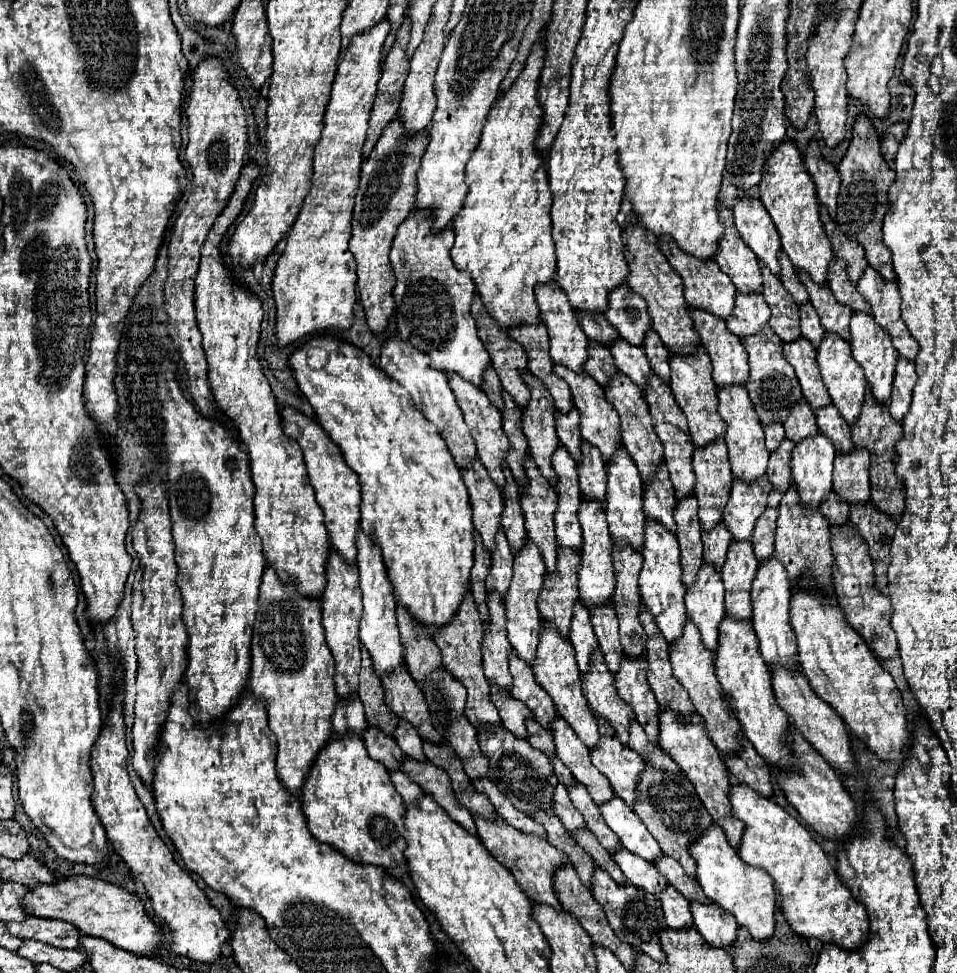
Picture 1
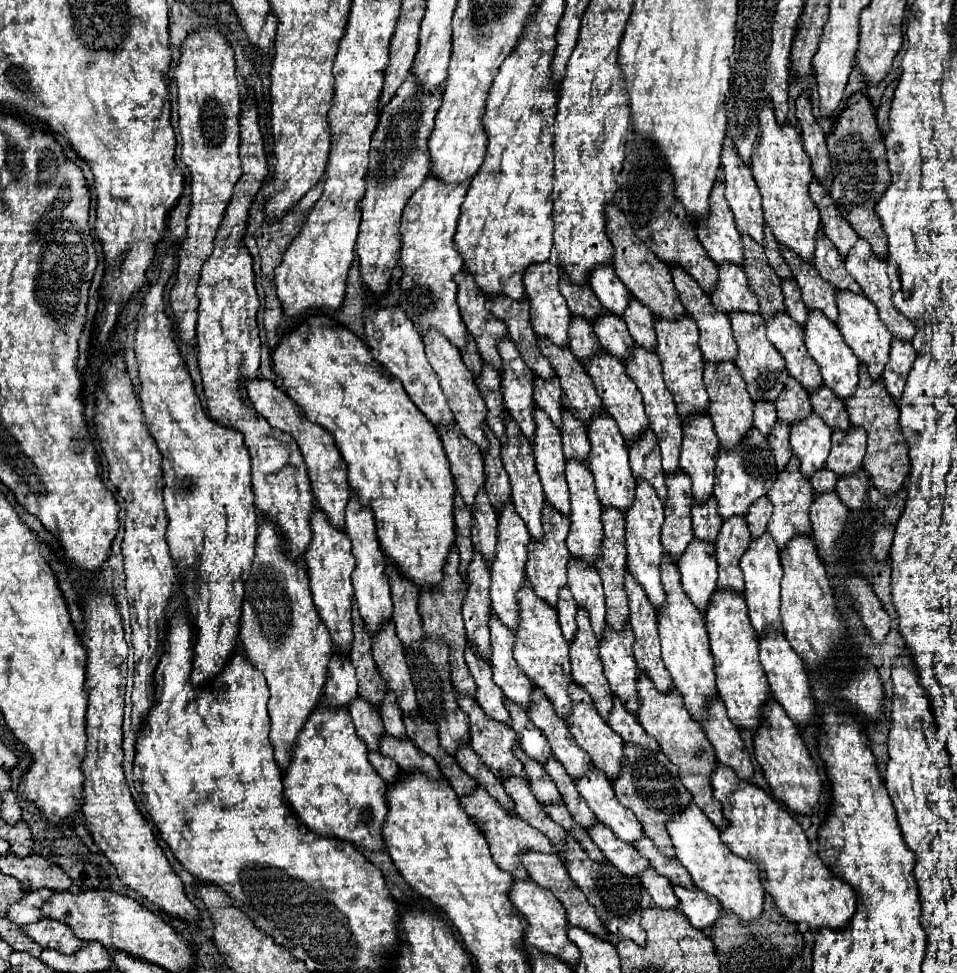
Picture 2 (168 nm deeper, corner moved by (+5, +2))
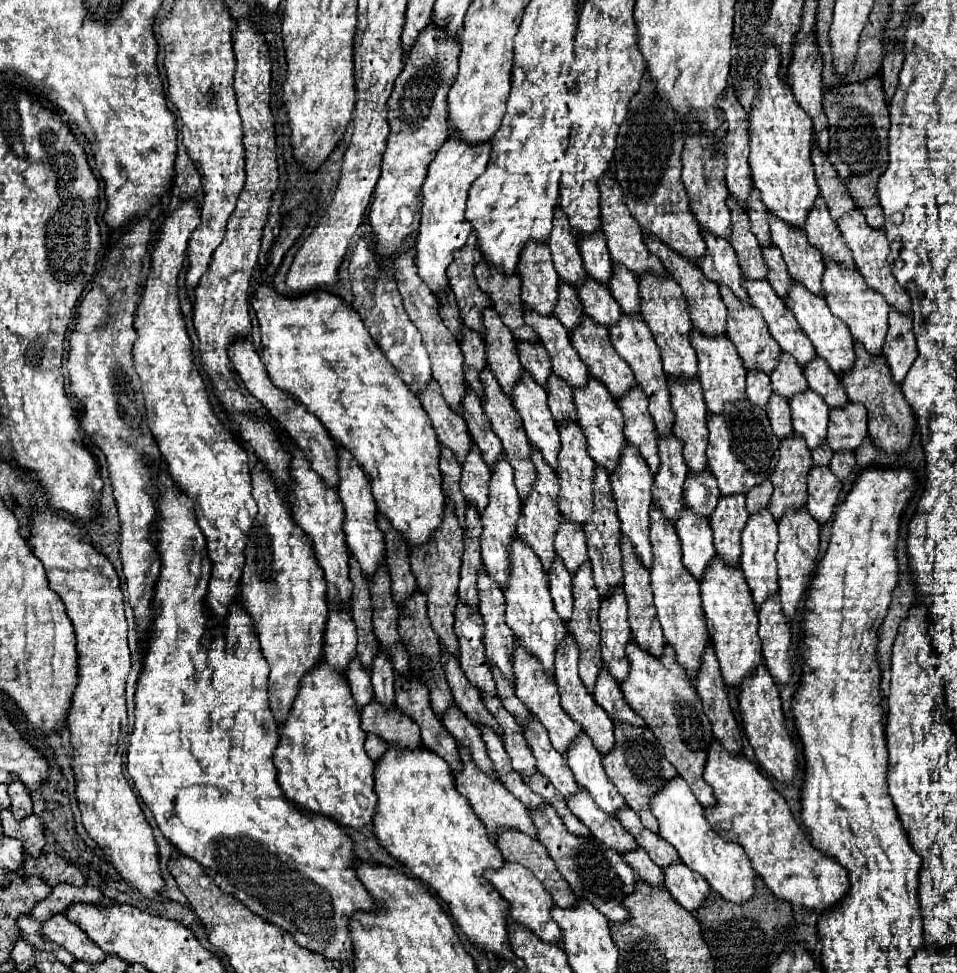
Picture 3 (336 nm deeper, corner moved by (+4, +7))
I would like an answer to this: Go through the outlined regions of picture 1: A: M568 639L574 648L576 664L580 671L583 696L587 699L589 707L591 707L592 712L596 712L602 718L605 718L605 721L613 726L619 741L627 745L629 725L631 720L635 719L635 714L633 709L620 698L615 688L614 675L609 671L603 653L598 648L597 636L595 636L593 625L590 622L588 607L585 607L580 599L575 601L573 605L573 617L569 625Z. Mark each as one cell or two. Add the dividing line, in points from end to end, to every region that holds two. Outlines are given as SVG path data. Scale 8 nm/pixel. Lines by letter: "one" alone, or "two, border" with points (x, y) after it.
A: two, border (597, 648), (595, 647), (592, 650), (588, 667), (584, 672), (580, 673)

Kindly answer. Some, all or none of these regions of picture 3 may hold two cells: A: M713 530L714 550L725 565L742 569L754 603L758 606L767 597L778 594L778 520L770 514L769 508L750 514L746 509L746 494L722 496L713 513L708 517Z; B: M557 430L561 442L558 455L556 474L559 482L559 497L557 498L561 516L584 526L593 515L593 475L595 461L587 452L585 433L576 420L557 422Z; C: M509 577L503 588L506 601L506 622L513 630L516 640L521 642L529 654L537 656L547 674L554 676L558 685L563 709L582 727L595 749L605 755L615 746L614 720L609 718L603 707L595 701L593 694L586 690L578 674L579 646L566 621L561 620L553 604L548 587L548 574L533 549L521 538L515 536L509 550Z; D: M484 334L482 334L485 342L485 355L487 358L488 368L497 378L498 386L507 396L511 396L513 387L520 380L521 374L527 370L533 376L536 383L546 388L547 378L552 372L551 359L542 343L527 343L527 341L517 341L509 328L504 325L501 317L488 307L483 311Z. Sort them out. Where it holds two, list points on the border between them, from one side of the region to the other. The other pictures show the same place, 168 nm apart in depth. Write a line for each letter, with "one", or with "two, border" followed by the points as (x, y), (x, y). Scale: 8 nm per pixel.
A: two, border (750, 514), (740, 532), (741, 549), (738, 558), (739, 565)
B: one
C: two, border (566, 627), (562, 641), (554, 651), (554, 675)
D: two, border (517, 341), (516, 353), (520, 365), (524, 369)

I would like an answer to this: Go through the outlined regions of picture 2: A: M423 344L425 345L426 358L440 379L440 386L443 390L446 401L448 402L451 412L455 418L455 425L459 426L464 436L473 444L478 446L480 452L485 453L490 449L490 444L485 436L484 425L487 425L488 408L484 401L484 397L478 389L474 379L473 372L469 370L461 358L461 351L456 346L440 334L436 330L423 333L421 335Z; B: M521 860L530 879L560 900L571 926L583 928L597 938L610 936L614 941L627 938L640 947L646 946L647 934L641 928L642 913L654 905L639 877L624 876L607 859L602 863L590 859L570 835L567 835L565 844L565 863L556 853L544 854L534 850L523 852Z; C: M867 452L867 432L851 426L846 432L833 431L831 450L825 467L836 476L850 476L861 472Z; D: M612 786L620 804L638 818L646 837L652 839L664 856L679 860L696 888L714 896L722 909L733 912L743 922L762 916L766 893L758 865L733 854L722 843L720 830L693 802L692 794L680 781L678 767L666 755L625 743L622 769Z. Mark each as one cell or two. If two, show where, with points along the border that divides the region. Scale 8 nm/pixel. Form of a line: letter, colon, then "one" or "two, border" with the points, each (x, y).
A: one
B: two, border (565, 863), (569, 877), (594, 908), (608, 935)
C: one
D: two, border (692, 802), (665, 824), (667, 834), (675, 850), (676, 858)

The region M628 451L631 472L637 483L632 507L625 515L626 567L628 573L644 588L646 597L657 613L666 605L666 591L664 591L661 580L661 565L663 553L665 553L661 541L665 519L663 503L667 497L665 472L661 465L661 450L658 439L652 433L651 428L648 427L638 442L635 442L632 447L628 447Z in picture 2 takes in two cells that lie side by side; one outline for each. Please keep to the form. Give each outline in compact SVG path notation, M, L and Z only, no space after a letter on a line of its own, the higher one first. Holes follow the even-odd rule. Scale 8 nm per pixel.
M648 427L632 447L628 447L629 462L633 478L650 484L661 502L665 503L667 487L665 472L661 465L661 450L658 439Z
M637 481L632 507L625 515L626 567L634 580L644 588L656 613L666 605L666 591L661 580L661 565L665 553L661 541L664 519L663 502L659 500L654 488L646 482Z

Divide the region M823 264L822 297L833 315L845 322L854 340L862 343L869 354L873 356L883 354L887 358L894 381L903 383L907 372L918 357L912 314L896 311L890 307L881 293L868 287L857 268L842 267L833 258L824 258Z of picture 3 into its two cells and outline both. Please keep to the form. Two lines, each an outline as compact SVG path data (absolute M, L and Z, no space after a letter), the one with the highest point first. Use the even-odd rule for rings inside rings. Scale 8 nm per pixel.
M824 258L824 271L821 278L822 297L829 305L833 315L845 322L854 340L859 341L865 350L873 356L882 354L885 336L887 336L890 305L883 295L868 287L865 278L857 268L842 267L833 258Z
M891 308L882 354L887 358L894 381L903 383L907 372L918 357L911 313L903 313Z

